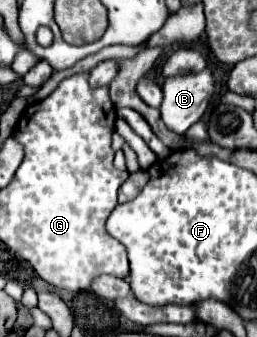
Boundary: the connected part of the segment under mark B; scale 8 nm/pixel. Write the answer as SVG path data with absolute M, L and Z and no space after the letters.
M209 69L165 79L163 103L159 107L163 123L171 131L183 135L193 123L203 117L213 89L213 77Z

